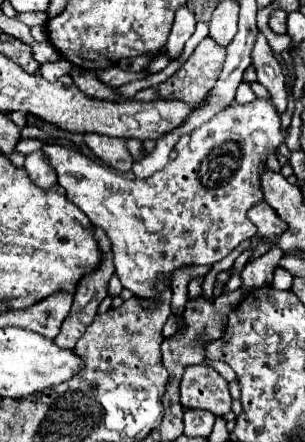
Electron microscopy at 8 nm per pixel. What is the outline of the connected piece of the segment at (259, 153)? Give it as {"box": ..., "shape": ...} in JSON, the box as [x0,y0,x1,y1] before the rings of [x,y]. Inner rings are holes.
{"box":[42,100,288,308],"shape":[[[256,100],[252,104],[240,106],[230,104],[222,112],[218,112],[208,124],[198,126],[190,134],[190,144],[178,152],[174,160],[170,160],[162,170],[152,174],[146,180],[128,180],[118,176],[114,170],[104,168],[80,152],[72,148],[64,148],[60,144],[48,144],[42,150],[50,158],[50,164],[58,172],[58,184],[66,190],[66,198],[74,202],[96,228],[102,228],[112,242],[116,276],[122,286],[134,294],[134,298],[144,304],[144,308],[152,308],[160,302],[160,292],[156,284],[166,280],[170,284],[174,270],[182,266],[198,266],[198,264],[214,264],[226,258],[238,244],[256,236],[256,226],[246,218],[246,212],[262,202],[260,174],[266,164],[266,154],[276,152],[282,142],[286,142],[288,130],[280,130],[280,116],[272,102]],[[148,206],[156,218],[164,224],[162,232],[150,234],[144,226],[140,210]]]}

